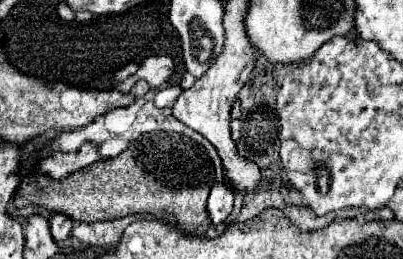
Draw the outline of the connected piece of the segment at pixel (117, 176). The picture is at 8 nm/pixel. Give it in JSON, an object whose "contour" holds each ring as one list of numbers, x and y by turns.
{"contour":[[166,129,158,133,146,133,144,141,136,141,136,145,128,145,126,151,122,151,114,159,104,159,90,169,80,169,76,173,70,173,64,179,52,179,46,173,34,173,26,175,18,189,16,189,16,201,20,207,28,205,42,205,48,211,64,213,66,217,72,217,80,223,92,223,92,221,110,221,110,219,122,219,126,215,136,213,148,213,162,221,180,223,184,227,184,233,204,237,208,231,208,217,206,217,206,201,210,195,212,185,216,183,216,169,214,161,206,157,206,149,198,145,198,141,190,141,190,137,182,137,182,133,166,133]]}

